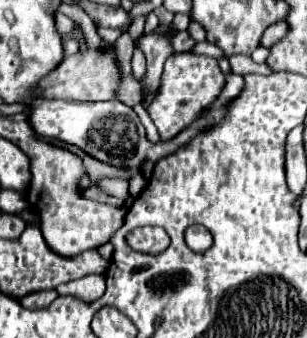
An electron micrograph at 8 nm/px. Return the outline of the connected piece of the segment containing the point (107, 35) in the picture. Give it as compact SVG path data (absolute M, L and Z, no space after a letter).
M129 16L129 22L125 27L121 29L110 29L110 28L99 27L97 28L97 32L99 33L99 35L101 35L102 39L105 42L112 45L117 40L117 38L119 38L123 33L128 32L128 29L132 24L132 22L133 22L133 17Z

